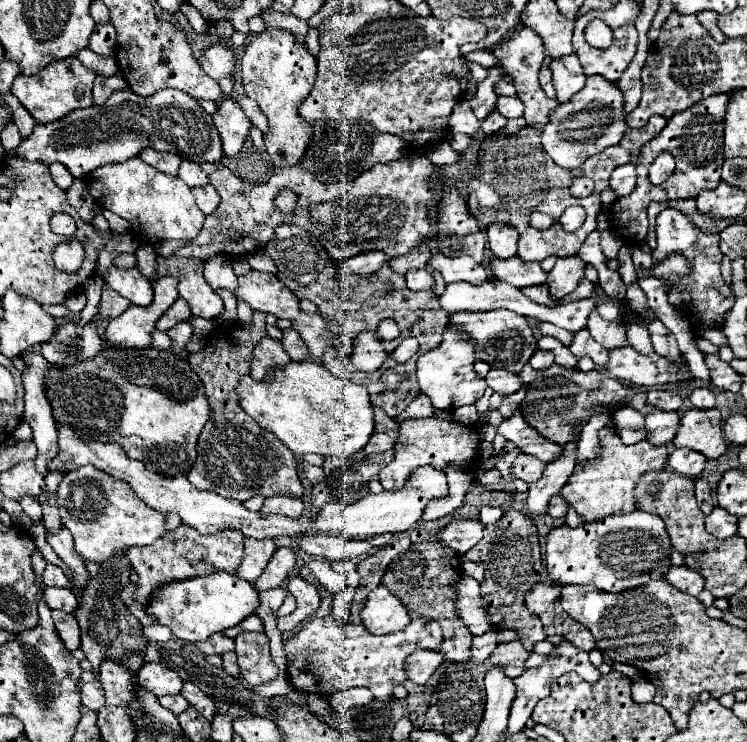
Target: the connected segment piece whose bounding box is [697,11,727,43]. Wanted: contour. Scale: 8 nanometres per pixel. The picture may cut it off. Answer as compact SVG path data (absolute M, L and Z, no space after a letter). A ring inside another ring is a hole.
M703 11L703 13L697 13L697 19L699 19L699 23L709 31L709 35L715 39L715 41L725 41L727 37L719 31L719 27L715 25L715 19L717 19L719 15L717 13L711 13L711 11Z

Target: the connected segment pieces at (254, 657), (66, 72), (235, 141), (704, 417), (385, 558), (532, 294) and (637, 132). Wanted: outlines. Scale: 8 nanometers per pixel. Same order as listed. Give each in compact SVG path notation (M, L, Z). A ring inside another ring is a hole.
M241 633L235 639L235 645L237 665L249 689L273 681L279 675L279 669L271 659L269 639L265 633Z
M69 57L67 61L55 61L55 65L49 65L37 75L31 75L31 77L17 75L13 81L11 93L21 101L21 105L31 113L31 117L37 123L51 123L75 109L93 105L91 89L93 89L95 77L97 73L87 69L77 57Z
M233 97L219 105L219 111L213 115L213 121L223 143L223 157L237 155L249 133L251 121L247 121L247 115L243 115L243 111L235 105Z
M717 409L685 411L673 445L699 451L707 459L721 457L727 451L727 441L721 427L721 413Z
M387 545L387 547L383 547L383 549L375 551L371 557L359 561L359 563L357 563L357 571L359 571L359 575L361 575L361 587L363 587L365 591L375 589L375 587L381 583L387 565L389 565L391 559L397 557L399 553L401 553L401 551L397 551L395 547Z
M533 285L533 287L523 287L521 289L529 299L533 299L535 303L541 303L541 305L547 305L547 307L555 307L555 305L559 305L559 303L563 303L563 301L551 301L551 297L549 297L549 289L547 289L547 285Z
M655 115L655 117L651 117L651 119L647 121L647 125L639 127L639 129L631 129L631 127L629 127L629 129L625 131L625 135L623 135L623 139L621 139L619 145L625 147L625 149L631 151L631 153L637 153L647 141L651 141L653 137L657 137L659 131L661 131L665 125L667 125L667 119Z

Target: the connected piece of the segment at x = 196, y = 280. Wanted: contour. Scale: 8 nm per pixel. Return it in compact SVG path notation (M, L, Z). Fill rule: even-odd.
M157 257L157 271L155 277L149 281L159 281L161 277L175 277L179 281L177 291L179 297L187 301L193 315L203 319L213 319L221 315L223 301L221 297L205 283L203 277L203 263L195 259L181 259L181 257Z

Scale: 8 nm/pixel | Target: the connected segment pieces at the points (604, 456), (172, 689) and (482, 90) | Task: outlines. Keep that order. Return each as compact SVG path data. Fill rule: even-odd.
M603 427L599 431L601 451L595 461L587 461L575 467L573 475L559 491L559 495L583 517L583 521L595 521L607 515L627 515L635 511L633 489L639 477L647 471L661 471L667 463L667 447L651 445L649 441L639 441L635 445L621 443L615 427Z
M143 663L141 669L137 671L137 681L143 689L151 691L155 697L177 695L183 687L179 675L159 663Z
M491 69L489 75L487 75L487 79L483 83L479 83L475 97L469 101L471 107L473 107L473 113L477 115L477 119L487 119L491 115L491 111L495 109L497 95L495 95L493 85L501 77L503 77L503 73L499 73L499 69Z

